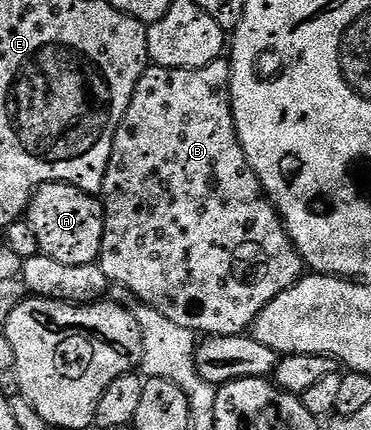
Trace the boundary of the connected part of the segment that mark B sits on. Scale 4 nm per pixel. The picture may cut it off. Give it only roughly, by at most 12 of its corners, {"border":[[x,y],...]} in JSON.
{"border":[[232,64],[149,65],[99,265],[242,335],[306,264],[232,120]]}

